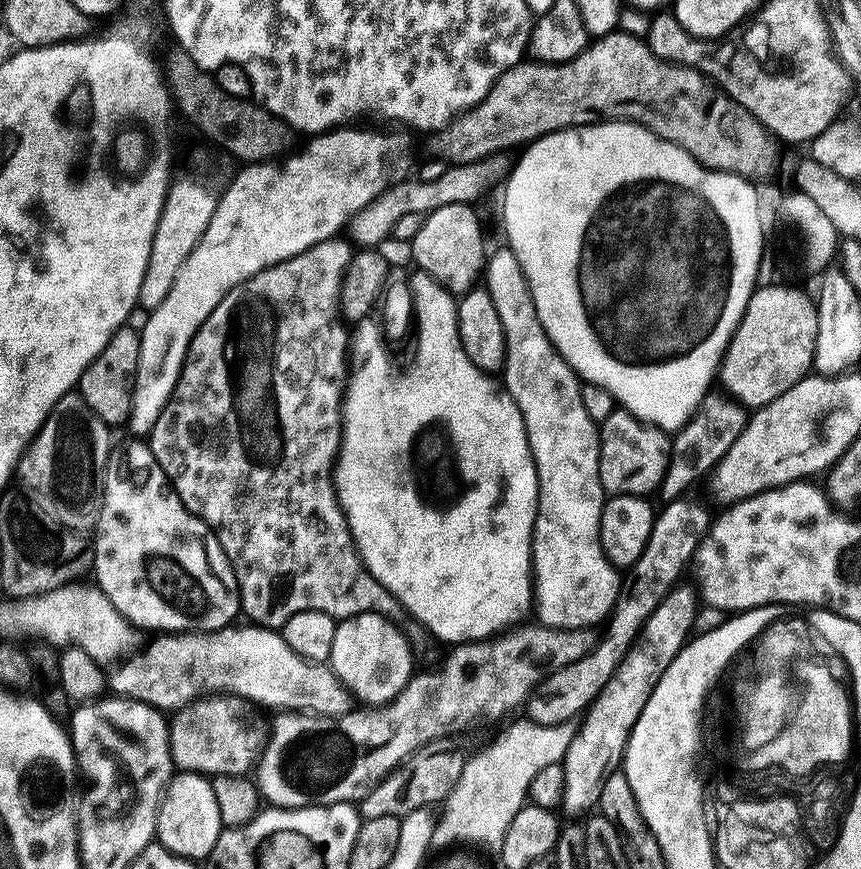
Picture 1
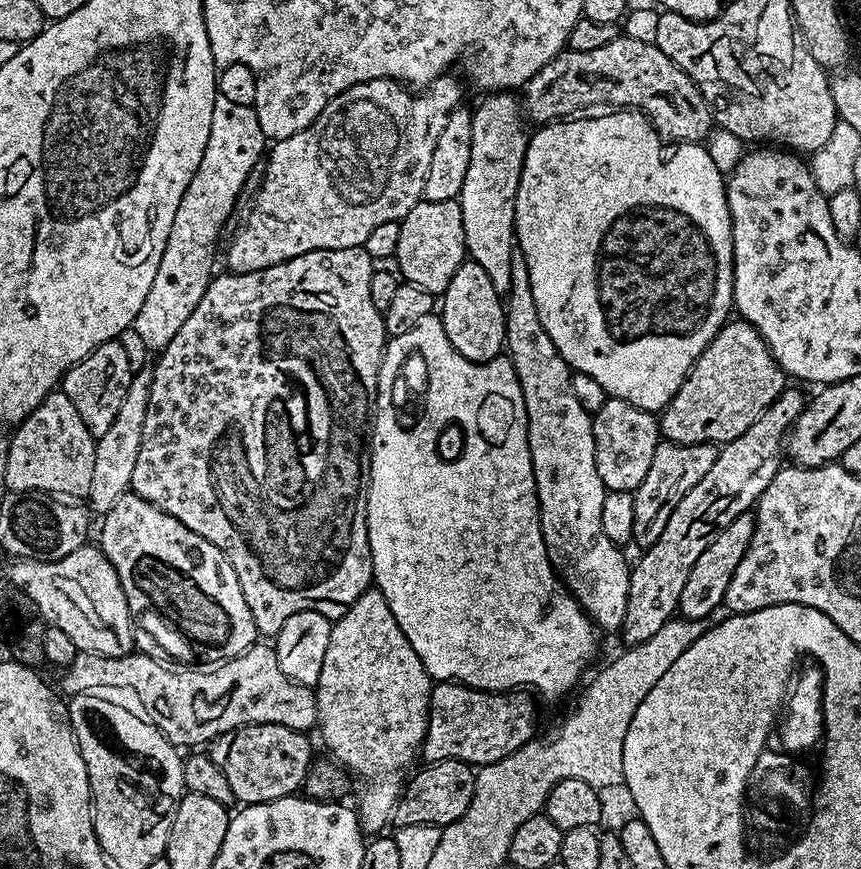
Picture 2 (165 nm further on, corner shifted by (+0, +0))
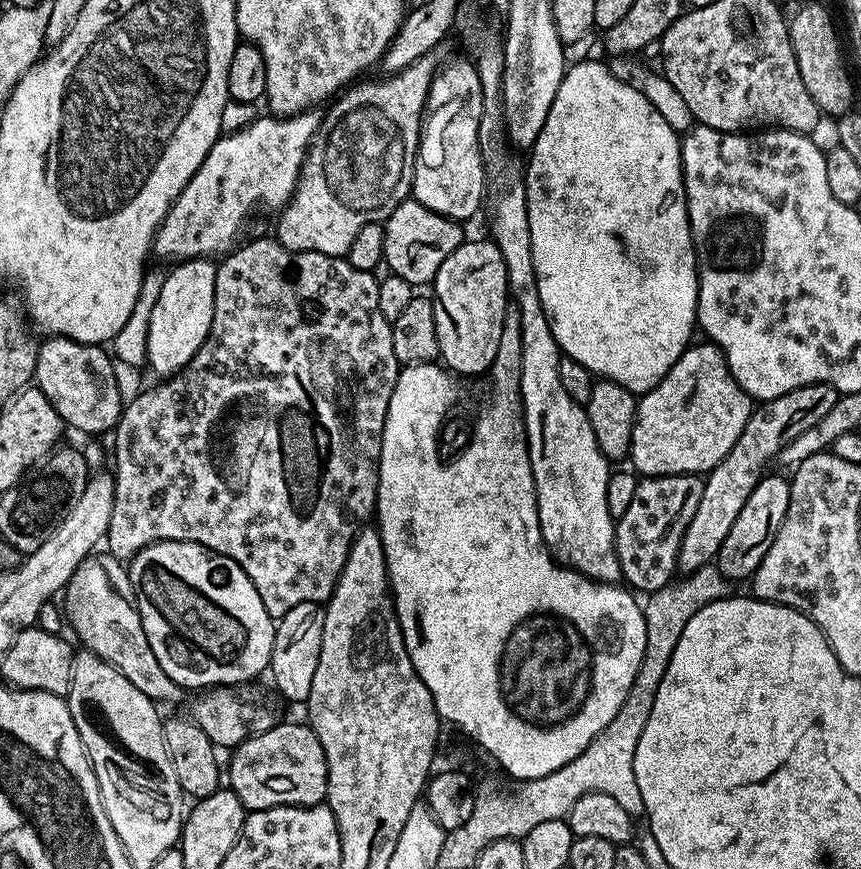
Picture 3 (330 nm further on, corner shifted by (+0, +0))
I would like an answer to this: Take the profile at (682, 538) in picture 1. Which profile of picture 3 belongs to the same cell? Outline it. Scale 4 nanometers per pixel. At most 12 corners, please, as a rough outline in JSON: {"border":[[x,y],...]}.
{"border":[[830,384],[753,407],[707,473],[676,555],[715,561],[734,518],[781,450],[830,414]]}

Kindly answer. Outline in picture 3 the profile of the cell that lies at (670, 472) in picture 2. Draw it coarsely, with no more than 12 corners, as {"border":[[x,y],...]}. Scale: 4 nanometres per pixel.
{"border":[[696,474],[637,479],[614,524],[620,575],[673,583],[698,510]]}

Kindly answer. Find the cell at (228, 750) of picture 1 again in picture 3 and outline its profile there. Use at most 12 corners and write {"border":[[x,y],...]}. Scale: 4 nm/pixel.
{"border":[[307,723],[249,735],[226,764],[248,812],[325,803],[328,767]]}

